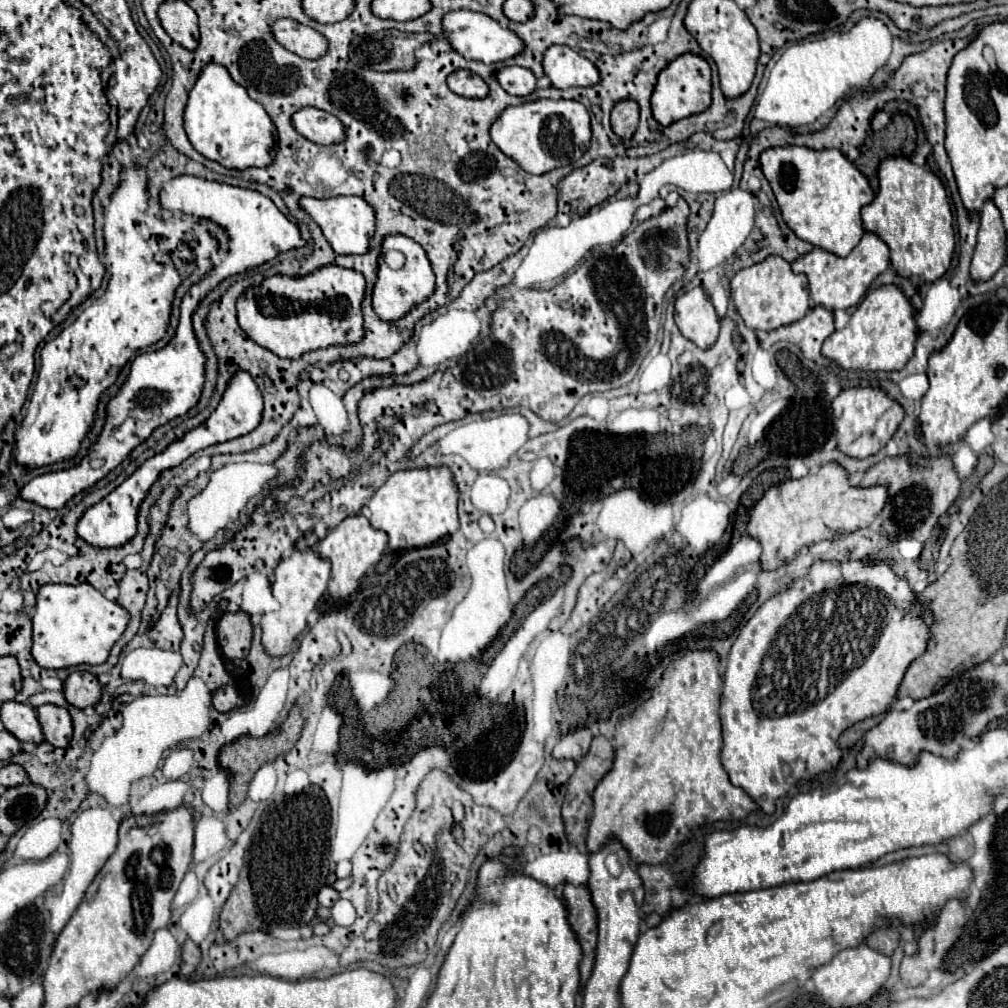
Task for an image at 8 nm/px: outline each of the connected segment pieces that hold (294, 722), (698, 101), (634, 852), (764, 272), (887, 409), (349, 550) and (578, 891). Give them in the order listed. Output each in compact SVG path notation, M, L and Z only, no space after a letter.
M293 707L293 711L289 713L289 717L287 717L287 719L283 721L283 725L277 729L277 733L265 735L265 737L261 737L261 739L241 737L239 741L235 741L235 743L223 747L223 751L221 751L221 755L219 755L219 765L221 765L223 769L227 769L229 775L233 775L233 777L229 779L229 785L231 785L231 787L229 787L229 793L231 793L231 795L229 795L229 805L237 807L239 803L245 801L245 797L247 797L247 787L249 787L249 783L251 783L255 771L257 771L259 767L263 767L265 763L275 761L279 755L291 751L291 749L295 747L299 735L301 735L301 729L303 729L303 717L301 717L299 709Z
M685 53L675 61L671 61L667 69L659 73L657 87L651 97L651 109L653 109L653 117L663 127L669 127L671 123L681 121L685 117L697 115L705 111L709 105L711 105L711 69L703 57Z
M711 651L685 653L679 661L673 661L659 687L647 703L643 703L631 717L617 723L615 729L615 765L613 771L593 791L593 819L587 833L587 851L599 851L611 837L617 839L627 851L631 863L665 863L671 861L675 845L681 843L695 827L713 823L717 819L745 819L751 811L757 811L757 803L729 781L727 771L721 765L721 723L719 723L719 701L721 701L721 677L719 659Z
M773 255L763 263L741 269L731 277L731 299L735 311L749 329L773 331L777 327L795 323L809 311L809 285L805 275L795 275L785 259Z
M855 387L841 391L833 399L831 421L833 421L833 437L837 439L837 449L847 457L865 459L869 455L879 453L893 437L899 423L903 421L903 407L879 389Z
M363 515L347 517L335 529L331 529L325 541L317 547L319 557L329 559L331 563L331 579L329 579L329 597L333 601L347 601L357 589L361 579L373 569L387 549L387 535L383 531L375 531Z
M565 883L563 897L569 911L569 925L577 935L577 941L581 945L581 989L585 987L593 963L595 963L595 945L597 945L597 911L591 901L591 893L587 887L575 887L571 883Z

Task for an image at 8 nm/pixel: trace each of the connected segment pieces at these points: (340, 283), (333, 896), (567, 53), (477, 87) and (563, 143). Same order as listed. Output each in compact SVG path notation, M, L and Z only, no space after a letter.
M327 265L303 279L275 275L247 289L237 301L237 317L255 343L283 359L299 359L315 349L357 343L363 335L363 299L365 277L361 273Z
M323 887L317 895L317 900L320 906L333 907L333 903L339 899L339 893L333 887Z
M553 45L547 49L543 69L551 79L551 85L557 89L591 87L599 83L597 67L587 57L565 45Z
M459 69L459 71L451 73L447 83L449 83L449 89L453 93L457 93L461 97L467 97L467 99L483 99L489 93L487 83L477 73L465 71L465 69Z
M539 99L517 107L507 107L491 125L493 143L531 175L545 175L557 167L581 159L591 143L589 113L579 101Z

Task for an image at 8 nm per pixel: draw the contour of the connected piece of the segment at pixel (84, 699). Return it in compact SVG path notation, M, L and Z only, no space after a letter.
M75 671L65 681L65 699L77 709L85 709L89 705L97 705L101 699L103 685L95 675L87 671Z

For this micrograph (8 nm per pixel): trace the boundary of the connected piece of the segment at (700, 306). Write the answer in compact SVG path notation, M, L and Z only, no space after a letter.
M701 287L683 293L675 301L675 323L685 339L699 349L709 349L719 335L719 319Z

